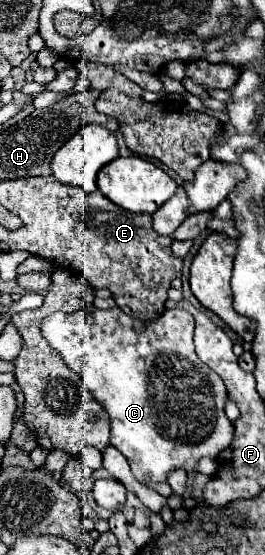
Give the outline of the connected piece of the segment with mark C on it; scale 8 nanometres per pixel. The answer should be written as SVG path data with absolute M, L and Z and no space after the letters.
M78 309L70 314L55 312L42 320L40 331L50 347L60 353L64 363L82 377L84 387L110 413L110 445L128 459L138 481L144 481L146 477L152 481L166 481L166 475L172 469L194 471L200 457L216 457L230 445L234 425L224 415L226 387L220 375L198 359L192 343L194 319L188 311L166 309L148 325L124 315L122 309Z

